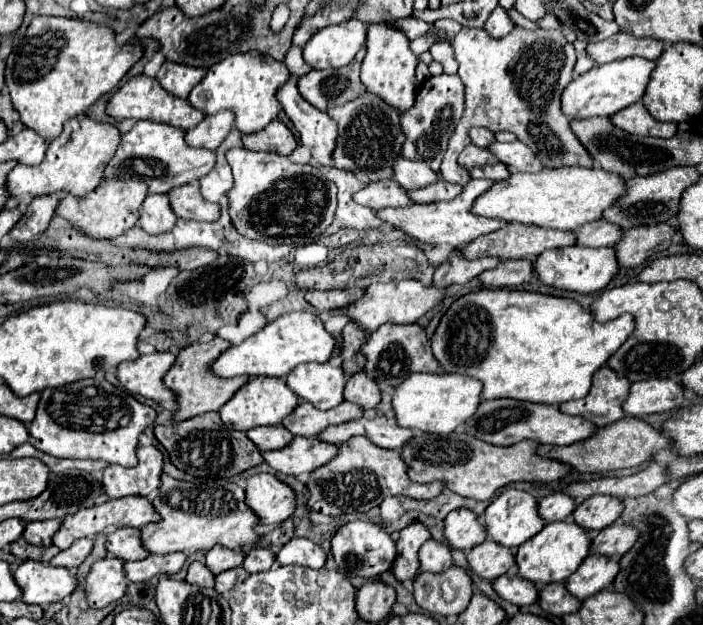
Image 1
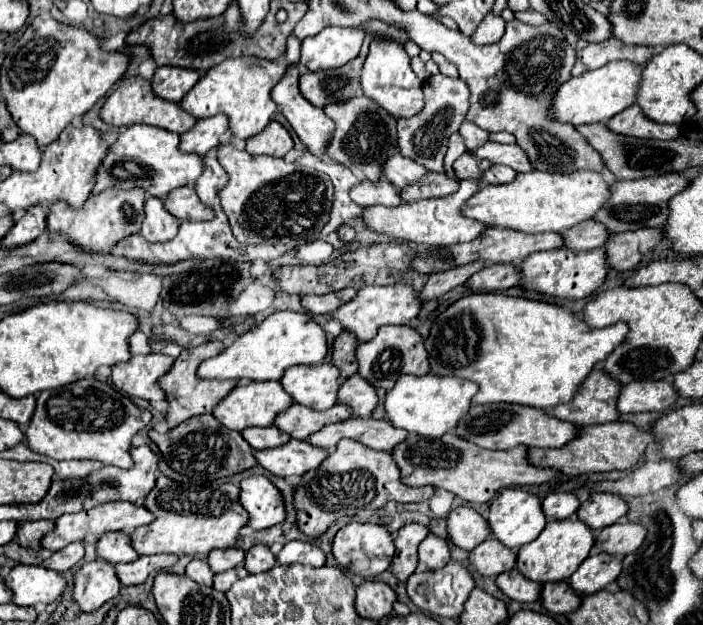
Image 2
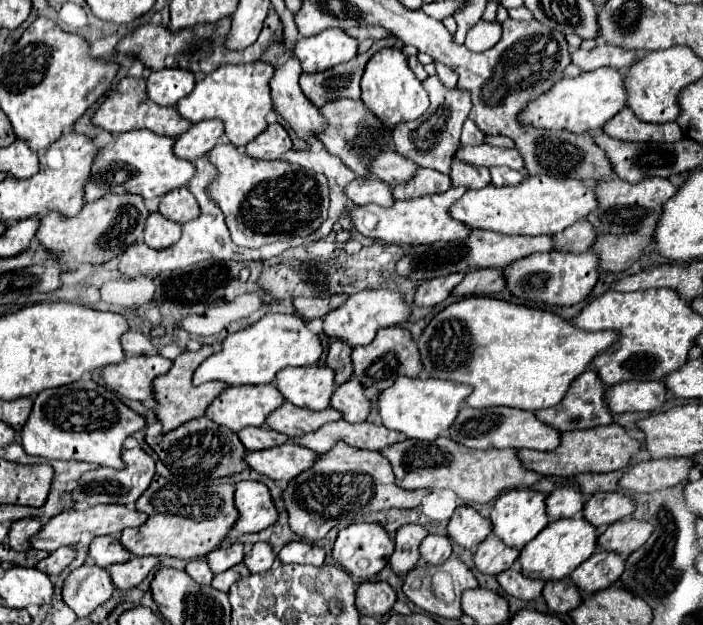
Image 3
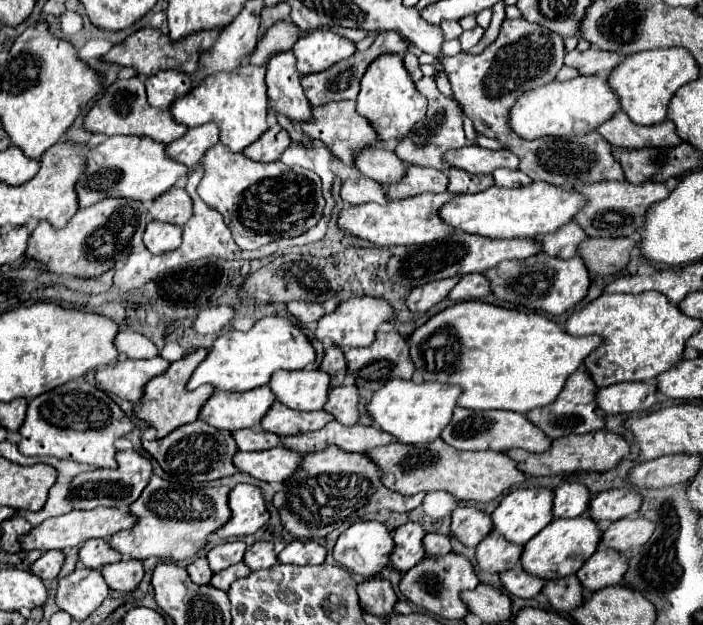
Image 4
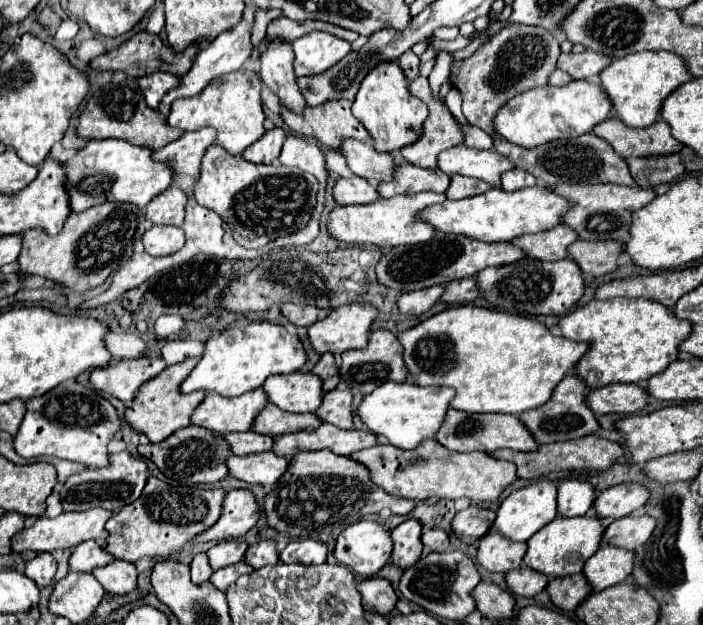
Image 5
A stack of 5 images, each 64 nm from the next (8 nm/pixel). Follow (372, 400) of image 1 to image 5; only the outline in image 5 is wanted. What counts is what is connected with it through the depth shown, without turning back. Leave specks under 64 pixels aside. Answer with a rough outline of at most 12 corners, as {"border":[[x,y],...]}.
{"border":[[352,390],[324,394],[316,414],[338,428],[352,428]]}

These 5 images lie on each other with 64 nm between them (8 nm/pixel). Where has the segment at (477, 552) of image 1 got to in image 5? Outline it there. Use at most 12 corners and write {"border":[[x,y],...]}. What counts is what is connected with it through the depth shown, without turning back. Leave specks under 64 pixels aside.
{"border":[[490,530],[476,558],[490,572],[522,564],[526,544]]}

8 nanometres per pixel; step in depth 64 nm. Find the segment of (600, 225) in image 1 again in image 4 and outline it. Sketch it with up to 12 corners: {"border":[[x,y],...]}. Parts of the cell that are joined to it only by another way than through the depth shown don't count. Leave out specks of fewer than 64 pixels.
{"border":[[568,222],[538,236],[550,256],[572,258],[588,240],[582,226]]}

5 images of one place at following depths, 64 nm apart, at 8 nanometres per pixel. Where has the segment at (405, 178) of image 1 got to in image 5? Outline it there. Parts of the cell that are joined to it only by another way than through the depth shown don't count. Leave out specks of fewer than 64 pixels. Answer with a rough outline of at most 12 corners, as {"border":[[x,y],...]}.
{"border":[[344,140],[342,154],[356,176],[392,178],[392,154],[368,142]]}

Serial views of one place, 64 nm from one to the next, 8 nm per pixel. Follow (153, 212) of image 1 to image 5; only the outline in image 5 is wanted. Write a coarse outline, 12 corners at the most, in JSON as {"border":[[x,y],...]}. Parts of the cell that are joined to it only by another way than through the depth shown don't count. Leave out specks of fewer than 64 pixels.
{"border":[[152,226],[144,248],[152,256],[166,256],[184,246],[178,226]]}

